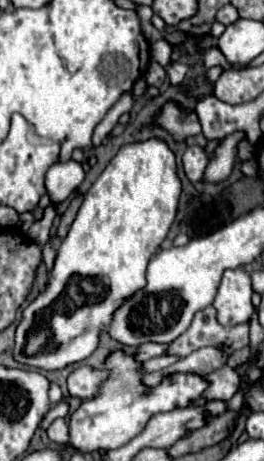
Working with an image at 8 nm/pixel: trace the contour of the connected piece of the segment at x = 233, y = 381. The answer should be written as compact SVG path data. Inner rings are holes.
M228 363L224 367L220 367L218 371L208 373L208 379L210 379L210 387L202 395L202 399L198 399L194 405L202 403L206 399L230 399L240 385L238 373Z

